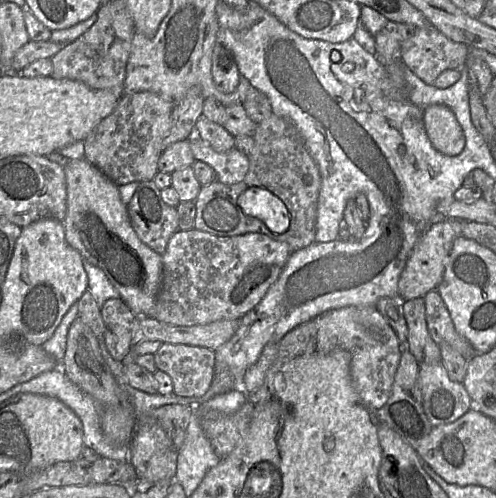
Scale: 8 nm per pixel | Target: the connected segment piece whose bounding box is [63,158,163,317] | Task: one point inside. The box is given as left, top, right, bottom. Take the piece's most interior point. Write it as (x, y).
(97, 224)

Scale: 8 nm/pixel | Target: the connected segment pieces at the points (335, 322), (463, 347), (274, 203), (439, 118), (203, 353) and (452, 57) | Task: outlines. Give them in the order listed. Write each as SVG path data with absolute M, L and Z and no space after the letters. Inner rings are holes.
M347 306L325 312L313 320L317 326L316 351L330 353L341 349L349 352L351 356L350 374L356 392L370 410L379 410L391 395L395 374L403 350L393 329L374 307Z
M435 289L424 297L425 319L432 340L438 345L448 345L459 352L467 361L477 354L473 346L457 333L449 312Z
M264 188L247 189L239 196L238 207L245 215L261 220L274 233L283 233L289 227L290 215L285 204Z
M433 104L424 109L427 136L436 150L457 156L465 146L465 136L453 111L446 105Z
M162 344L154 360L157 369L170 376L178 396L202 397L211 385L216 358L208 348Z
M425 24L416 27L414 34L401 43L401 59L424 83L433 84L442 71L464 67L469 49Z

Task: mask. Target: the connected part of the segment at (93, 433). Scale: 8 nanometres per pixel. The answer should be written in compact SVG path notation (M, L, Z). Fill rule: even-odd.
M56 368L52 371L42 373L42 374L38 375L37 377L31 379L30 381L21 383L20 388L21 388L21 392L18 393L17 395L25 394L25 393L34 393L34 394L42 394L42 395L55 397L55 398L61 400L69 408L71 408L77 414L77 416L80 418L80 420L83 424L84 446L94 450L101 457L116 460L116 461L128 461L129 446L115 447L115 446L112 446L111 444L109 444L107 442L107 440L105 439L102 428L101 428L101 410L100 410L100 406L97 403L97 401L90 395L85 393L83 390L81 390L77 385L75 385L67 377L67 375L64 373L64 371L62 369Z

